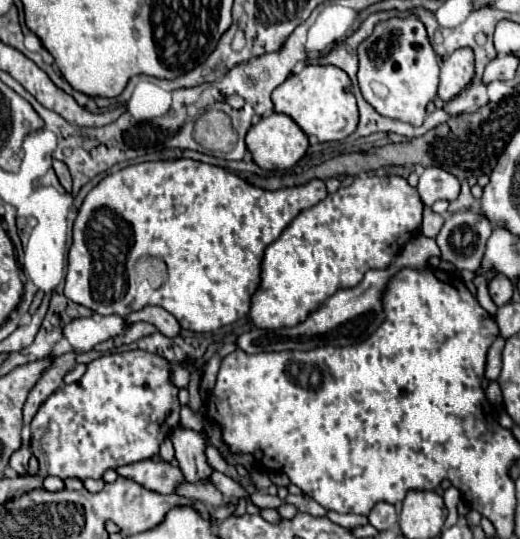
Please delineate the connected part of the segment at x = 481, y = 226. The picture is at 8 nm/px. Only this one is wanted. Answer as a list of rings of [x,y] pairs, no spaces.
[[[467,209],[467,211],[457,211],[453,213],[443,229],[439,231],[437,235],[437,245],[441,249],[441,259],[445,259],[447,263],[451,263],[455,267],[455,271],[475,271],[479,265],[481,265],[481,257],[485,253],[485,243],[491,235],[491,223],[481,215],[481,213],[475,213],[473,209]]]

